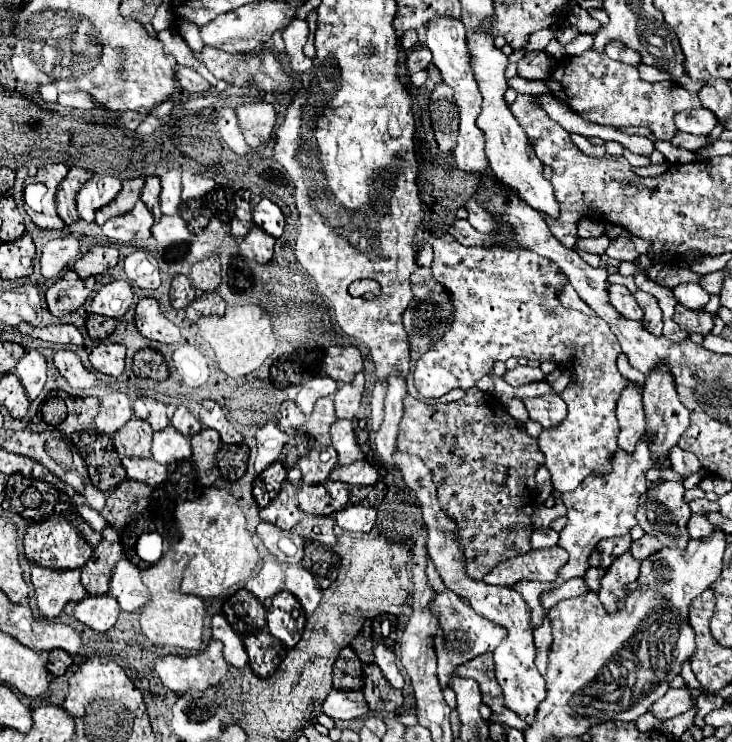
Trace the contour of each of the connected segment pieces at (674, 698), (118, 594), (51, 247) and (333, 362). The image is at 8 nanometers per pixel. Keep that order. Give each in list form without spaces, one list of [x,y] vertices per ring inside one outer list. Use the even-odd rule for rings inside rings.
[[[684,687],[668,689],[668,693],[664,697],[654,701],[654,705],[650,707],[650,713],[664,721],[664,719],[670,719],[670,717],[684,713],[686,709],[690,709],[690,705],[692,705],[692,701],[690,701],[690,695]]]
[[[120,559],[110,579],[108,595],[112,595],[126,613],[142,609],[150,601],[150,591],[140,579],[140,569],[128,559]]]
[[[70,237],[52,239],[44,245],[40,265],[42,265],[42,277],[44,279],[58,279],[78,257],[82,255],[80,241]]]
[[[328,347],[324,371],[338,383],[350,383],[362,371],[362,355],[356,347]]]

